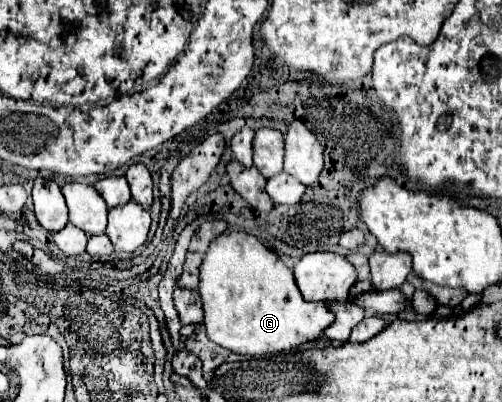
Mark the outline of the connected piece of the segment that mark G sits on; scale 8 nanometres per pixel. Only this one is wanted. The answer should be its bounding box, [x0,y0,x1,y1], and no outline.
[198,230,334,354]

